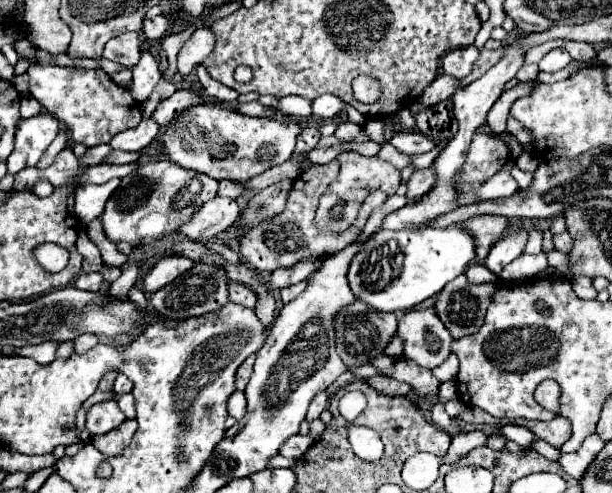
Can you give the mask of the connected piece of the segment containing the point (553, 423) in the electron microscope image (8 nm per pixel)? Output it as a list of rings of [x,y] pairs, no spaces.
[[[555,417],[551,421],[529,421],[529,419],[515,419],[515,425],[523,425],[527,427],[535,437],[547,441],[549,445],[553,445],[555,449],[561,449],[561,445],[569,439],[569,421],[565,421],[563,417]]]

